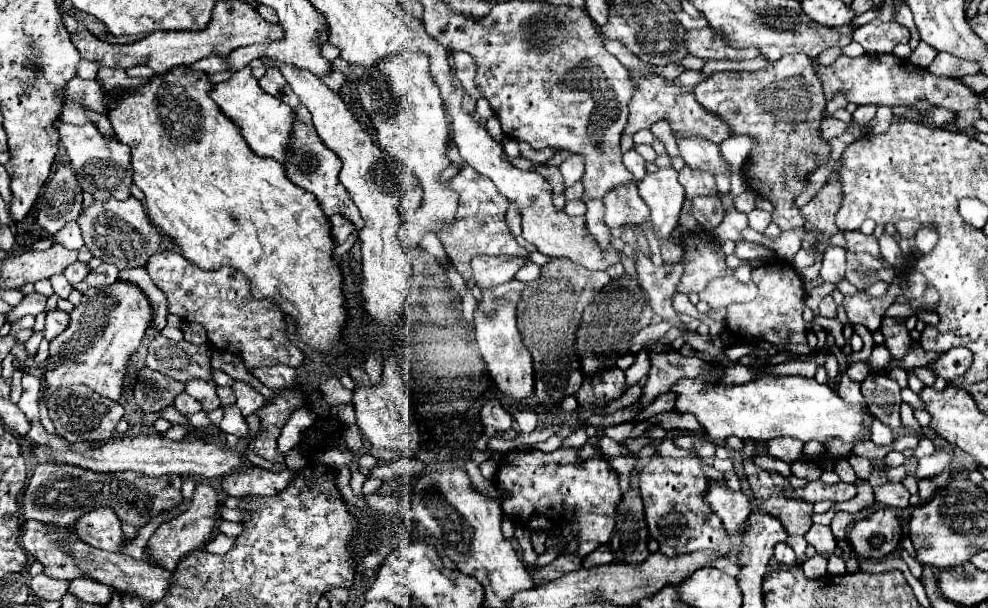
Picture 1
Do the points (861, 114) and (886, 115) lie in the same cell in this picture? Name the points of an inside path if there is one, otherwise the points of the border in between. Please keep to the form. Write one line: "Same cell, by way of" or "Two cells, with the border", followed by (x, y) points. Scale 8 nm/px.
Two cells, with the border (866, 127), (868, 126), (868, 123), (872, 121), (872, 119), (875, 119), (878, 106)

